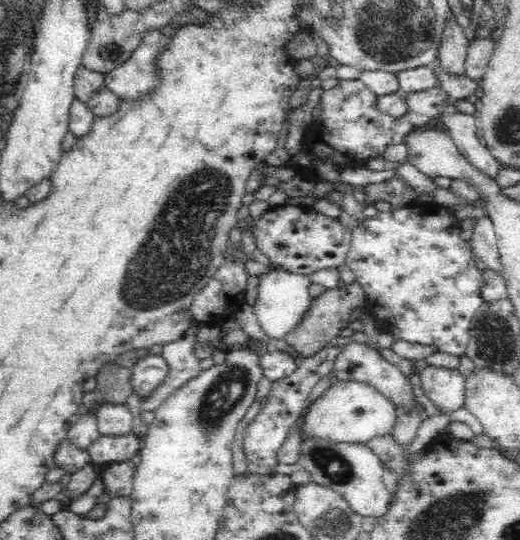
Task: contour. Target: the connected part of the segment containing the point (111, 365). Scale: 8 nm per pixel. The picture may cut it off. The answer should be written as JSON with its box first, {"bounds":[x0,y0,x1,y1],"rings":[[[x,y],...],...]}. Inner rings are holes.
{"bounds":[94,361,133,403],"rings":[[[115,361],[104,362],[94,376],[96,390],[102,393],[106,402],[125,403],[127,397],[133,393],[130,376],[130,368],[121,366]]]}

